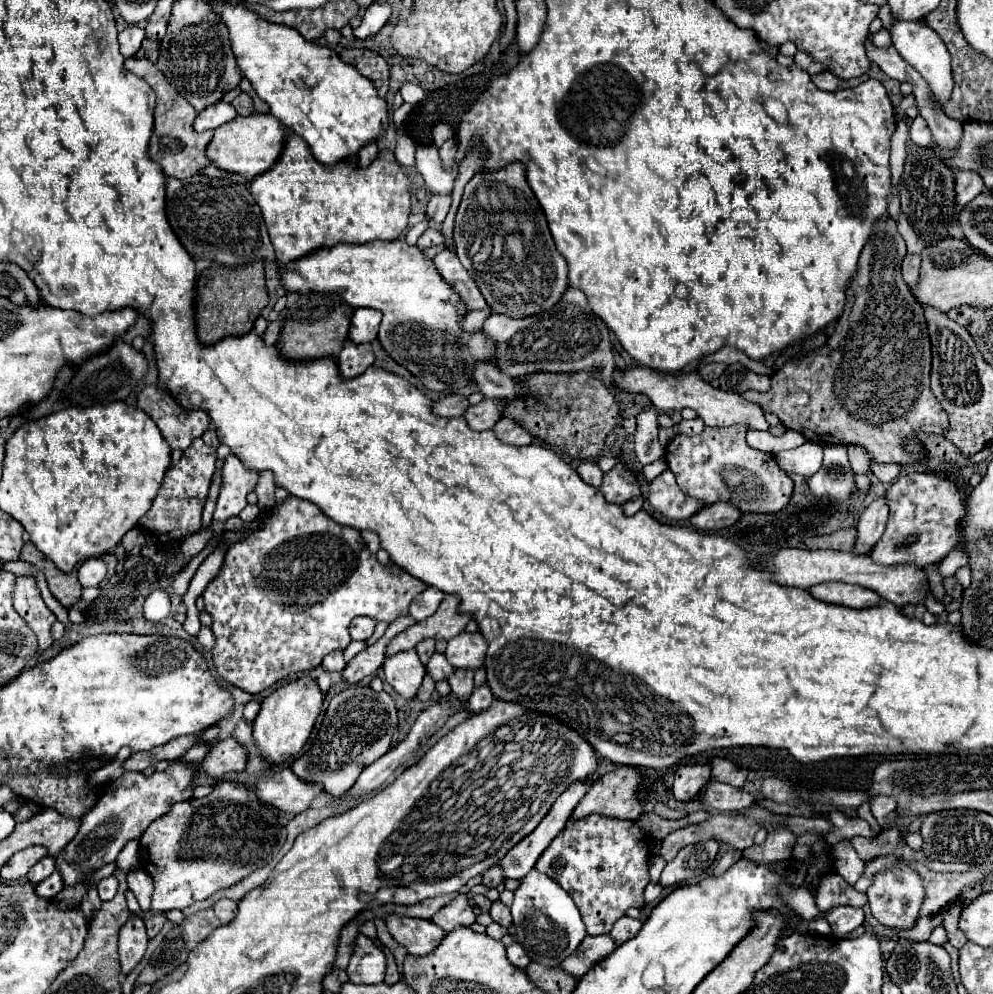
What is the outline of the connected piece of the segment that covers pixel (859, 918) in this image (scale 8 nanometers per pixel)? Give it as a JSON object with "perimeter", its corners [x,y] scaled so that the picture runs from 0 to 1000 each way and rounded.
{"perimeter":[[[853,910],[853,912],[841,912],[841,914],[835,914],[835,916],[825,916],[823,921],[825,921],[825,923],[831,923],[833,927],[835,927],[835,925],[837,925],[837,927],[841,925],[841,931],[837,931],[837,933],[839,933],[840,942],[844,943],[844,945],[850,944],[857,939],[861,933],[869,931],[869,923],[871,923],[869,914],[857,912],[857,910]]]}

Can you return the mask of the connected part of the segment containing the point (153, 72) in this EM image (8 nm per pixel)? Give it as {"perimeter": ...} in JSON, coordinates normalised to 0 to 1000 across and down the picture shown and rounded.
{"perimeter":[[[128,59],[126,61],[126,69],[130,69],[132,73],[136,73],[138,77],[146,79],[152,90],[158,94],[158,110],[156,110],[156,130],[154,130],[154,138],[152,138],[152,150],[150,156],[152,160],[156,160],[168,178],[178,178],[178,180],[188,180],[194,178],[198,174],[202,174],[208,166],[212,166],[210,158],[208,158],[208,146],[215,140],[215,132],[206,132],[206,134],[198,134],[194,130],[194,122],[198,118],[198,112],[190,106],[190,102],[186,98],[182,98],[172,84],[166,79],[166,75],[158,69],[158,65],[148,59]]]}

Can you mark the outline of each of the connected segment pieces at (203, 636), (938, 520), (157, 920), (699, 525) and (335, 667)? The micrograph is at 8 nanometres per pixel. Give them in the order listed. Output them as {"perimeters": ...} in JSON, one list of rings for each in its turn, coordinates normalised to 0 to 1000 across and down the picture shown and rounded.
{"perimeters":[[[[202,631],[198,643],[206,654],[213,654],[217,649],[217,640],[211,631]]],[[[911,476],[893,492],[895,524],[889,540],[879,550],[879,564],[887,568],[917,566],[932,570],[948,564],[968,544],[968,524],[972,520],[970,504],[964,500],[960,486],[940,476]]],[[[158,919],[158,921],[150,921],[148,925],[146,925],[146,933],[148,933],[148,941],[150,943],[156,943],[160,937],[162,937],[162,933],[166,931],[166,921],[162,921],[162,919]]],[[[724,504],[718,508],[710,508],[706,514],[702,514],[702,518],[696,520],[696,528],[704,534],[722,534],[740,528],[744,520],[746,512],[742,512],[738,506]]],[[[335,655],[335,657],[331,657],[331,659],[325,663],[323,671],[325,671],[327,675],[333,675],[333,677],[343,677],[345,671],[347,671],[345,657],[343,657],[343,655]]]]}

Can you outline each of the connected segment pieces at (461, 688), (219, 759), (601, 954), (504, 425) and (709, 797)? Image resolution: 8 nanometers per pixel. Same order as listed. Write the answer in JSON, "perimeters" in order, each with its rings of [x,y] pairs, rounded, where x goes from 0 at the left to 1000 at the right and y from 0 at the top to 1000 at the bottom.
{"perimeters":[[[[458,673],[456,679],[450,683],[452,689],[454,689],[454,695],[460,703],[470,703],[474,693],[478,691],[476,689],[476,675],[474,673]]],[[[231,741],[212,752],[210,760],[200,768],[200,774],[215,782],[221,782],[225,778],[235,778],[235,776],[241,778],[247,774],[249,764],[251,762],[247,752],[237,741]]],[[[591,941],[589,947],[583,951],[581,959],[577,959],[577,963],[573,963],[565,975],[569,975],[571,979],[585,983],[589,981],[597,971],[601,971],[603,967],[607,967],[613,959],[619,957],[619,947],[613,941]]],[[[507,420],[496,434],[509,444],[509,446],[517,446],[517,448],[533,448],[537,444],[537,438],[521,424],[517,424],[517,420]]],[[[714,786],[710,794],[704,798],[704,804],[722,816],[728,818],[746,818],[748,814],[758,810],[758,800],[746,792],[738,792],[724,786]]]]}

